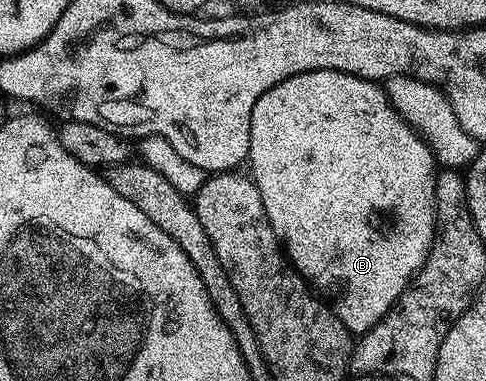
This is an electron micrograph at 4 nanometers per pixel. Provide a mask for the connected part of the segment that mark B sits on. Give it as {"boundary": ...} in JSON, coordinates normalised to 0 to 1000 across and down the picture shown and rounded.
{"boundary":[[[681,181],[611,192],[605,202],[584,207],[568,228],[543,239],[543,249],[527,260],[527,281],[519,281],[512,433],[523,488],[535,501],[535,522],[543,522],[543,554],[551,564],[551,585],[564,614],[572,619],[572,630],[580,635],[580,651],[588,672],[597,677],[599,696],[630,730],[648,761],[669,772],[679,808],[687,814],[700,848],[708,848],[708,858],[718,864],[722,877],[749,877],[767,853],[782,848],[782,837],[790,837],[794,819],[827,782],[831,761],[844,756],[852,730],[874,696],[897,609],[893,399],[877,378],[868,352],[811,289],[811,273],[796,255],[792,231],[780,215]]]}

